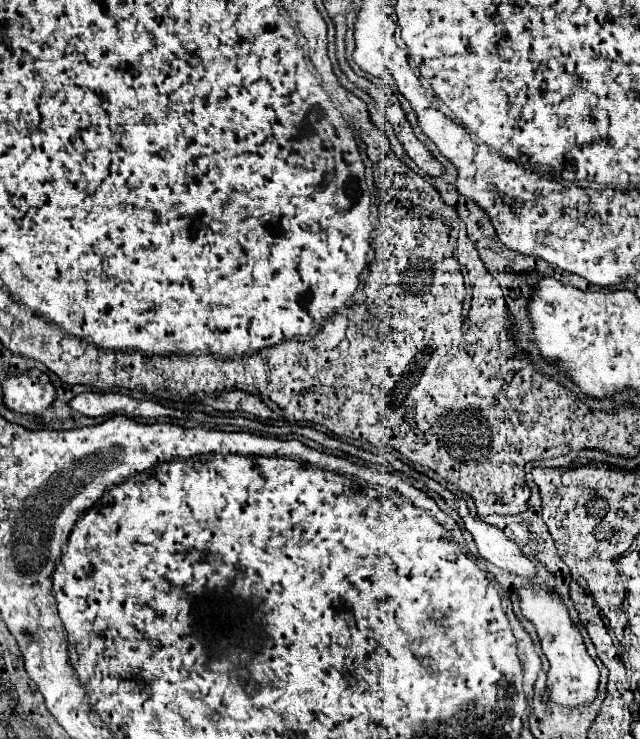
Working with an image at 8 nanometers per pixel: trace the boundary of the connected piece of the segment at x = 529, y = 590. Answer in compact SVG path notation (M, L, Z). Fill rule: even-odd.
M541 584L521 588L519 596L521 596L523 616L535 624L537 634L541 638L543 654L547 656L547 660L551 664L551 668L547 672L549 700L555 704L561 704L563 708L589 706L597 698L599 668L593 662L593 658L587 654L583 638L577 630L577 626L571 622L569 612L563 606L561 598L553 590L549 590L547 586L541 586Z

